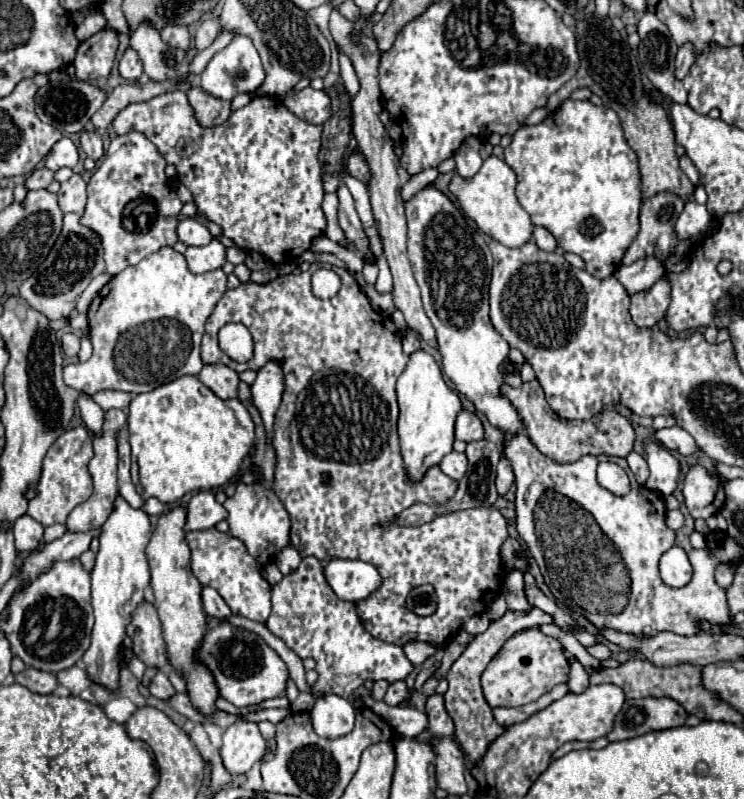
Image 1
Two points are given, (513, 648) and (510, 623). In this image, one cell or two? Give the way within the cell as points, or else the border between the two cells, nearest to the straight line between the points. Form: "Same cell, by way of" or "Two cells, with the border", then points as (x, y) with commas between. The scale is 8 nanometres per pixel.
Two cells, with the border (483, 694), (480, 683), (481, 674), (483, 674), (489, 662), (503, 647), (503, 644), (511, 636), (517, 634), (517, 632), (539, 627)

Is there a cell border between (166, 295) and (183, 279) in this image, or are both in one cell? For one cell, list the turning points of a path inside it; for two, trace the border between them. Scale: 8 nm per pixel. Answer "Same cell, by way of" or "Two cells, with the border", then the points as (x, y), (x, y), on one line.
Same cell, by way of (184, 296)

